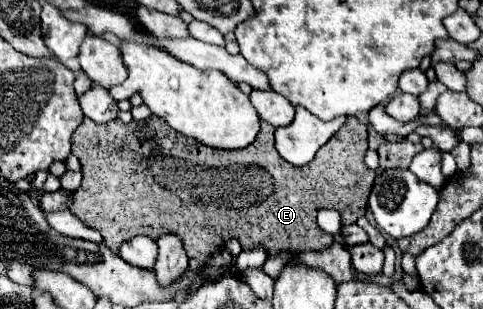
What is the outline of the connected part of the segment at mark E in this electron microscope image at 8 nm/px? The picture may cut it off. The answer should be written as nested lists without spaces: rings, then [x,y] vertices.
[[[157,116],[141,122],[133,120],[131,124],[123,124],[121,120],[95,124],[85,118],[71,138],[73,154],[83,166],[83,182],[81,188],[73,192],[73,204],[69,210],[81,222],[99,230],[105,238],[105,246],[113,252],[117,252],[119,246],[133,236],[149,236],[157,240],[159,236],[173,232],[181,236],[185,244],[191,270],[201,268],[209,260],[213,248],[223,246],[231,238],[239,238],[243,250],[251,250],[261,244],[267,248],[269,256],[277,256],[281,250],[323,250],[333,244],[333,236],[319,228],[317,210],[337,210],[343,224],[357,222],[367,210],[367,198],[375,180],[375,172],[363,162],[367,152],[367,126],[355,116],[349,116],[341,132],[337,132],[337,136],[333,136],[333,140],[329,140],[329,144],[325,144],[325,148],[321,148],[321,152],[317,152],[313,162],[305,168],[291,166],[275,152],[273,132],[275,128],[271,124],[261,122],[261,130],[253,146],[243,150],[219,150],[197,142],[189,146],[191,140],[183,138],[173,128],[165,128],[165,120]]]

